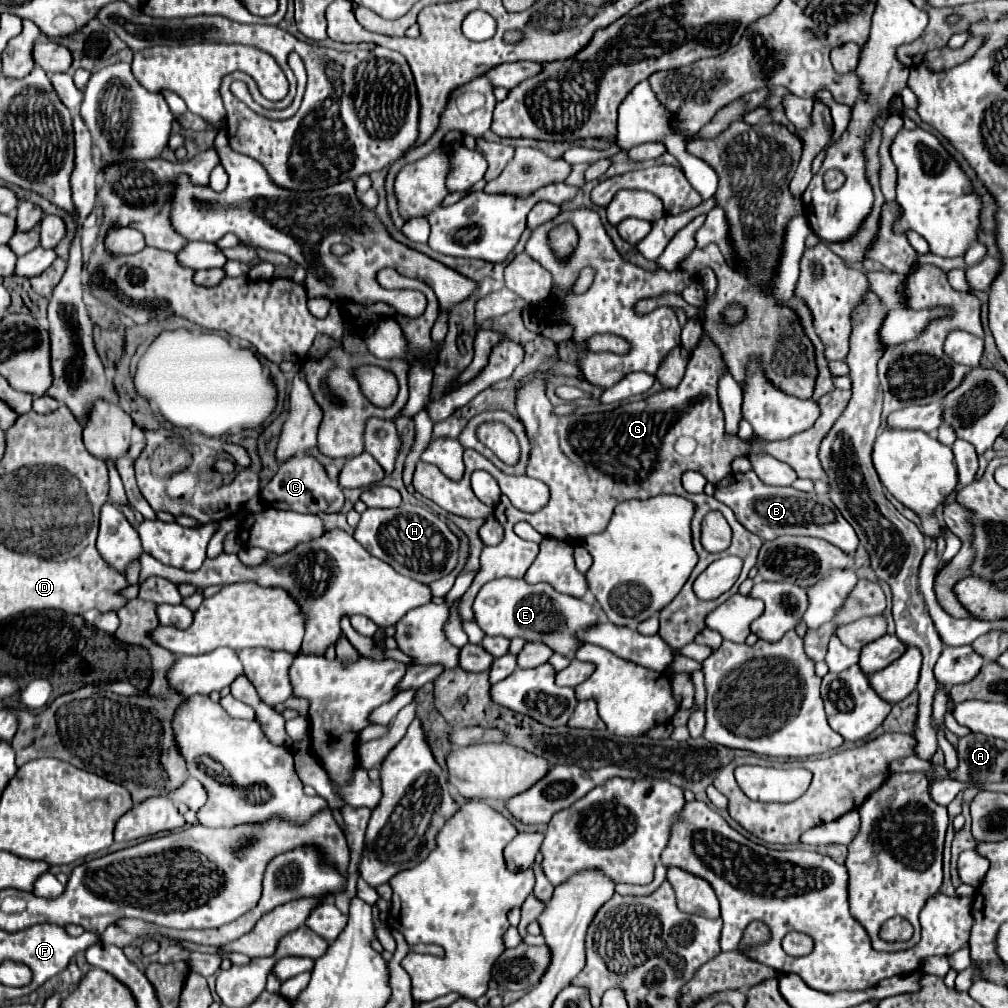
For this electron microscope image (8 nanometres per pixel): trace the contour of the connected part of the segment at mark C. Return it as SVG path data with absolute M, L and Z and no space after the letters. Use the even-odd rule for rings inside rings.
M298 454L286 462L282 462L280 470L264 486L260 496L262 496L262 502L270 508L294 510L294 512L302 512L302 514L306 514L306 512L308 514L336 514L344 506L342 488L326 476L324 468L312 456L306 456L306 454Z

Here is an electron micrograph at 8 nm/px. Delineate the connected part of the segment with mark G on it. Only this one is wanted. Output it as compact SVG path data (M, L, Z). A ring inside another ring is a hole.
M704 334L704 340L700 342L700 346L690 356L684 380L680 382L678 388L662 390L658 394L652 394L646 400L626 402L612 412L600 412L600 414L588 414L588 416L580 416L580 414L554 416L552 414L552 404L546 396L548 376L550 374L552 376L556 376L556 374L576 376L578 374L578 370L564 360L558 360L548 372L536 374L528 384L518 388L516 390L516 412L518 412L520 420L524 422L526 434L530 440L530 460L526 464L526 476L538 478L538 480L548 484L550 502L544 510L540 510L536 514L524 514L524 512L516 510L506 496L500 496L500 502L494 510L494 516L504 526L506 536L498 546L490 546L490 548L482 550L480 570L478 570L472 586L464 592L464 596L460 598L460 604L458 604L460 618L462 620L474 620L472 602L474 602L474 596L478 594L478 588L482 584L486 584L494 578L522 578L536 558L539 545L526 542L516 536L513 530L516 522L526 520L542 536L548 536L554 540L580 542L590 534L598 534L598 532L606 530L610 516L612 516L612 510L618 502L624 502L630 498L652 498L656 494L680 494L680 496L698 504L691 522L691 531L693 546L698 552L700 560L698 560L694 572L690 574L690 580L684 584L682 592L660 612L658 634L674 650L690 644L694 640L694 636L704 628L706 614L710 610L714 610L716 606L720 606L726 600L726 594L736 594L738 586L748 578L750 568L756 566L756 558L758 558L758 550L762 546L762 540L756 534L748 532L734 518L734 512L726 504L711 502L711 499L715 498L706 495L704 492L699 494L686 492L682 488L680 476L686 470L698 470L702 474L706 470L708 482L718 482L732 472L730 464L734 458L764 452L764 454L774 456L776 460L786 462L798 474L798 478L810 478L810 480L824 478L824 470L820 466L816 452L818 452L820 440L826 436L826 432L832 428L836 418L842 414L842 410L846 408L850 394L852 394L850 390L838 390L838 388L824 394L818 400L820 416L818 416L816 424L806 432L794 434L786 440L772 440L772 442L770 440L758 440L756 436L752 436L750 440L742 440L738 434L728 434L726 426L724 426L724 412L720 408L718 394L716 394L716 384L718 384L718 378L722 376L722 366L724 366L724 360L722 360L720 350ZM680 436L692 436L698 442L692 456L680 456L674 450L674 442ZM712 510L724 512L724 516L732 528L730 548L724 552L718 552L718 554L706 552L702 542L700 542L700 522ZM730 554L740 556L744 560L744 568L742 568L738 582L726 594L722 594L716 600L710 600L710 602L698 600L696 594L692 592L692 582L714 560L718 560L722 556L730 556Z

